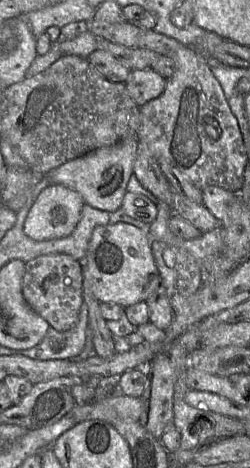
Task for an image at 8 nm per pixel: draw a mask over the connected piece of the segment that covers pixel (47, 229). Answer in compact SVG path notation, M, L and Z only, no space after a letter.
M49 184L32 204L24 233L36 241L66 237L78 224L84 204L82 196L72 188Z

